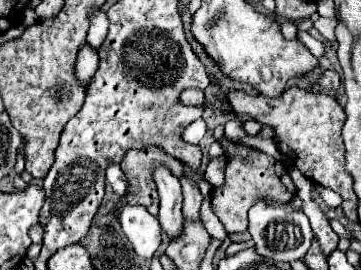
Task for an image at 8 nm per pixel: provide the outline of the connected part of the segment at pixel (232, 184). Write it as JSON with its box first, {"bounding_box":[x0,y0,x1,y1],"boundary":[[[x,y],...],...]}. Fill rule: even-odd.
{"bounding_box":[212,149,294,233],"boundary":[[[252,149],[250,151],[250,159],[244,161],[242,157],[228,157],[226,161],[226,169],[224,169],[224,185],[220,187],[212,187],[212,211],[216,213],[216,217],[222,221],[222,225],[226,227],[228,233],[242,233],[246,231],[246,225],[248,225],[248,209],[252,207],[252,201],[256,199],[276,199],[280,203],[288,203],[292,197],[294,197],[294,183],[286,171],[286,167],[258,151],[258,149]]]}

